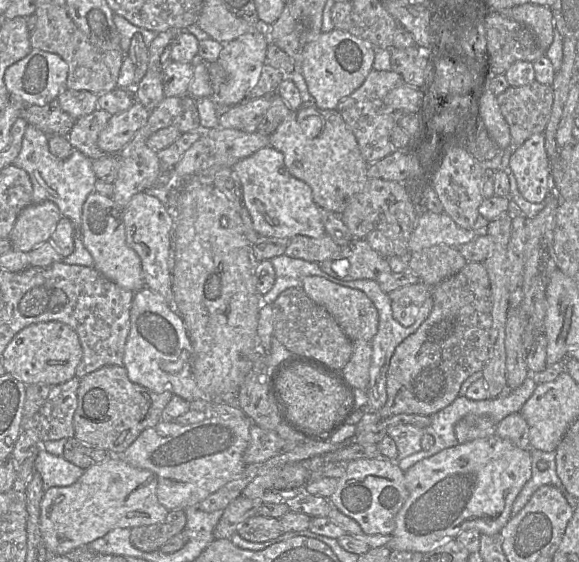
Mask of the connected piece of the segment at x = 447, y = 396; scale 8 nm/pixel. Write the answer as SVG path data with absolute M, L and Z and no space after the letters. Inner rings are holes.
M467 262L455 275L433 287L433 309L416 332L409 335L395 349L386 375L387 401L377 411L364 414L356 424L355 434L397 414L432 416L450 405L458 396L462 383L473 373L482 371L488 355L492 325L492 295L487 270L483 263Z

